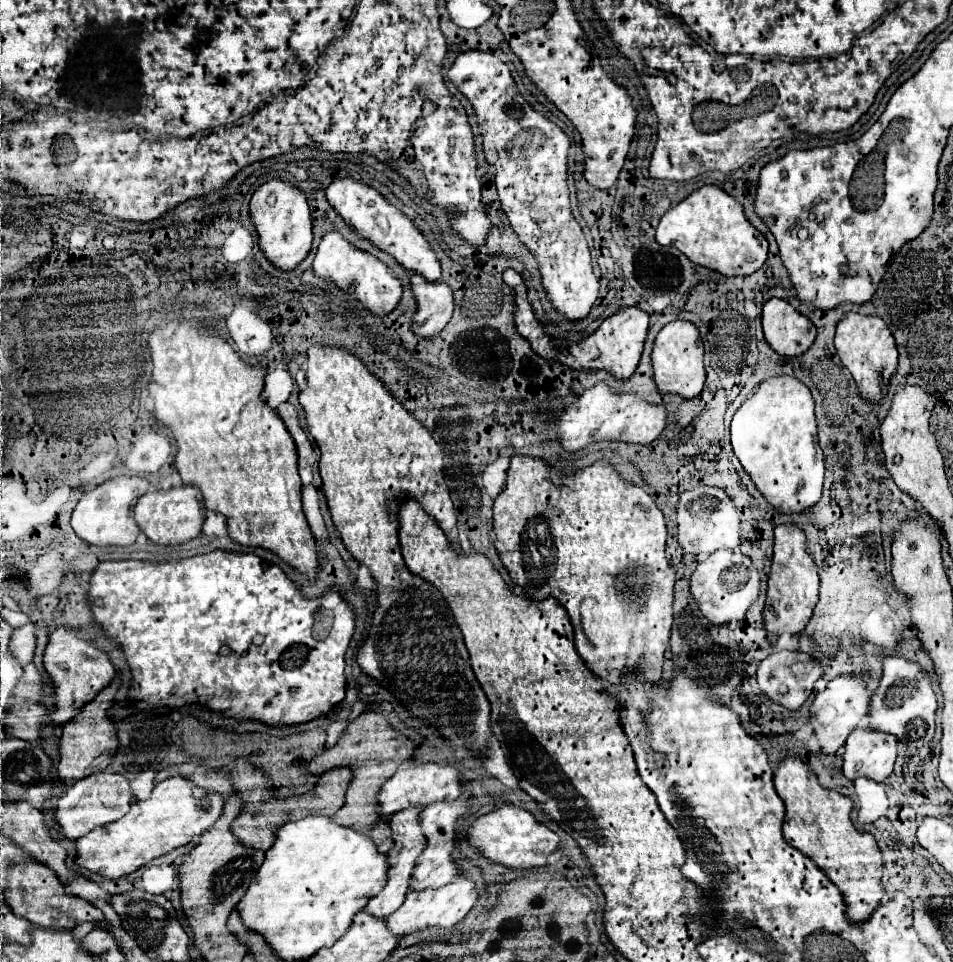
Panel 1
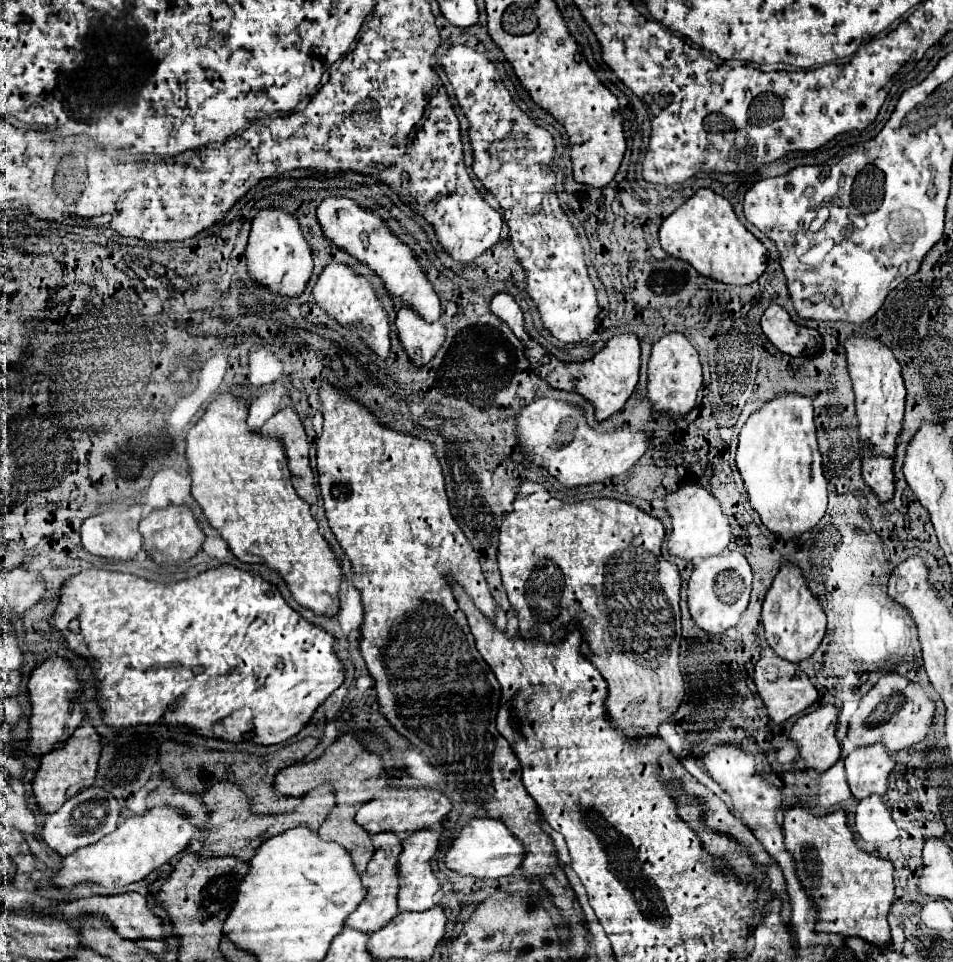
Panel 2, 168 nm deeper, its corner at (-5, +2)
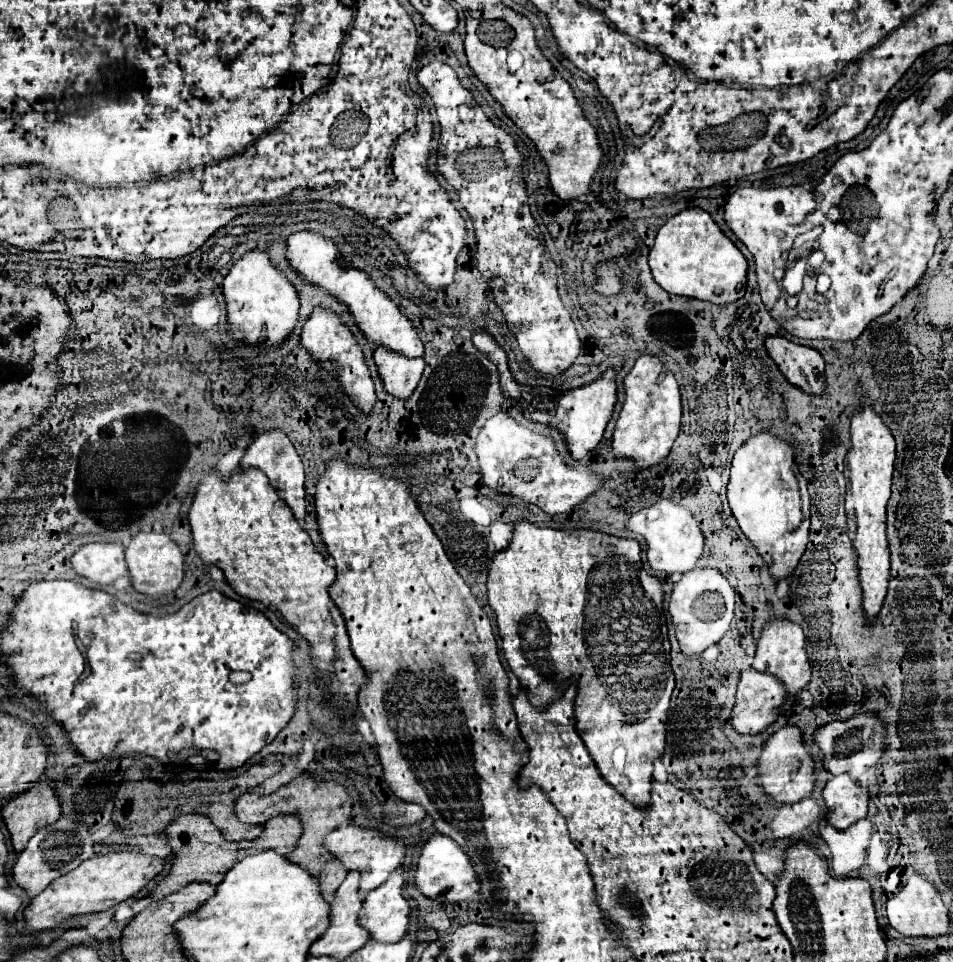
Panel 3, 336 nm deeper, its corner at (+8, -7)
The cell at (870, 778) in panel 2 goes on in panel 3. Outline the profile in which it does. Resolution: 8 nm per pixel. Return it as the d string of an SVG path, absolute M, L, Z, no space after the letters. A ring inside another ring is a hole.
M846 772L832 776L822 796L828 808L828 822L836 830L844 830L868 814L868 806L870 806L868 788L862 788Z

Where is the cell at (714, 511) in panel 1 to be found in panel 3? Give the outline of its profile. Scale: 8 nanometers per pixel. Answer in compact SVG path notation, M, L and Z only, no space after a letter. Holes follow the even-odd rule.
M660 500L650 508L642 508L628 520L628 530L642 534L646 540L646 560L650 568L662 570L666 574L688 572L696 568L696 562L704 554L704 536L686 506L672 500Z

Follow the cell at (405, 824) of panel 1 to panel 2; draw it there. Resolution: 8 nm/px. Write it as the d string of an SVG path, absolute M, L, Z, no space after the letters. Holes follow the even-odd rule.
M377 833L373 837L373 847L375 847L373 859L369 861L367 871L363 871L363 875L361 875L361 881L365 883L365 889L367 889L365 901L349 915L349 919L345 919L347 927L353 927L353 929L369 933L369 935L373 931L379 931L381 927L385 927L397 915L397 879L399 879L397 877L397 859L403 851L401 841L393 833Z

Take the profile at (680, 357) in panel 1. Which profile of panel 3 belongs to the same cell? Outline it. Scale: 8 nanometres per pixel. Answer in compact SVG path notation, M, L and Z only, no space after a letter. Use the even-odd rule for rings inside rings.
M644 354L636 360L632 372L624 380L626 400L620 412L620 418L614 428L612 446L616 456L634 458L638 462L638 470L648 468L664 460L668 456L678 432L682 418L682 396L676 376L660 362L658 356Z

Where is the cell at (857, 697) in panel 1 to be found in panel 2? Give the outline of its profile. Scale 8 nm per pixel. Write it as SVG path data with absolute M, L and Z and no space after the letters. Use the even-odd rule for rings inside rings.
M821 705L813 713L801 715L789 729L789 739L799 749L803 769L825 773L837 763L841 753L841 743L835 735L837 717L837 707Z

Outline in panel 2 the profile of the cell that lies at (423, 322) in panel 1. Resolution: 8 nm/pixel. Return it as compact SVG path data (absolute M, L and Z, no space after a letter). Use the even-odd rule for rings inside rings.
M403 307L395 319L399 341L413 365L429 363L445 341L445 327L437 323L425 323L413 309Z

